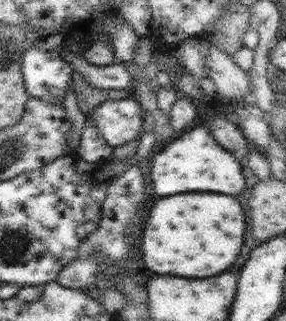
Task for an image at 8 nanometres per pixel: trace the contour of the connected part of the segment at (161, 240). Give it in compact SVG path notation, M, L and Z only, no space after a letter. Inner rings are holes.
M178 193L152 205L146 229L139 237L138 256L146 269L158 275L212 277L232 265L244 243L246 223L242 205L230 195Z

